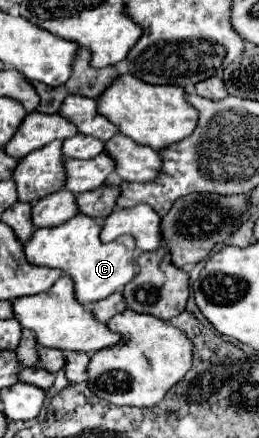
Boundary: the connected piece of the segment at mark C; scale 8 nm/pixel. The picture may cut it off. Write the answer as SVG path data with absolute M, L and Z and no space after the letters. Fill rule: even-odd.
M78 213L62 225L36 229L22 249L30 265L56 267L68 273L70 279L74 281L76 301L86 305L102 297L108 297L114 291L120 291L136 275L134 259L138 251L134 249L134 241L130 241L130 237L118 237L118 241L102 243L100 231L102 231L100 221L94 221L92 217L82 217L82 213Z

